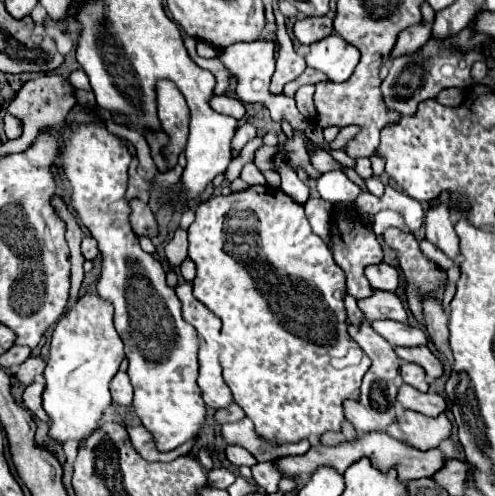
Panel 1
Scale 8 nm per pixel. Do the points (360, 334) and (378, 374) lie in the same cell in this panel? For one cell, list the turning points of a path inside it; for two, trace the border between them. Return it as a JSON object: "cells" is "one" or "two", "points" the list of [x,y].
{"cells":"one","points":[[379,369]]}

